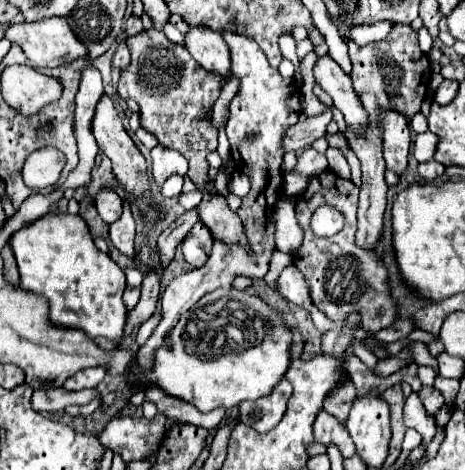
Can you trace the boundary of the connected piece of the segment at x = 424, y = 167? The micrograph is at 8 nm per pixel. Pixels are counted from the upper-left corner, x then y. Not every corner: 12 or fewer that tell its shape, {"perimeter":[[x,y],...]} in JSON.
{"perimeter":[[437,160],[419,164],[421,178],[433,182],[445,174]]}

